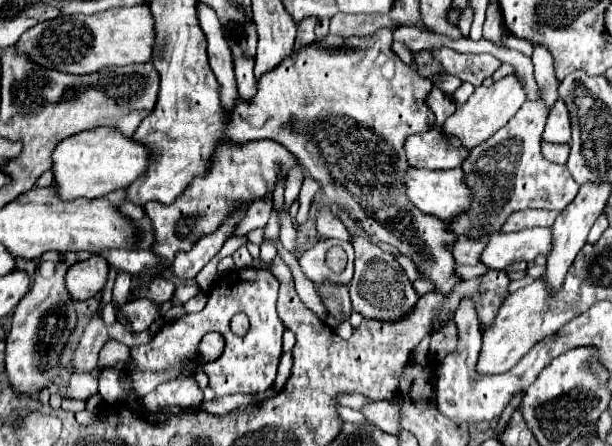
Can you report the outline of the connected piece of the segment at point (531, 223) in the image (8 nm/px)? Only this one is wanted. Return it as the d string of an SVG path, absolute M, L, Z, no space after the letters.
M546 209L516 211L506 219L500 233L522 231L522 229L528 229L528 227L552 227L554 219L556 219L556 211L546 211Z

